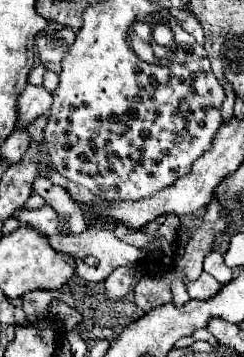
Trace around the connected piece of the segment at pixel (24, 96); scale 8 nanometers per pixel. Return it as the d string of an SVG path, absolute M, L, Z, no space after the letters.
M27 85L19 97L19 125L23 127L33 117L47 115L51 107L51 93L43 85Z

